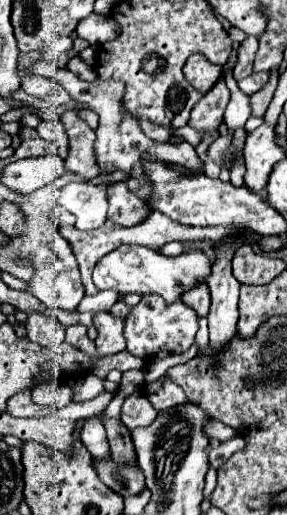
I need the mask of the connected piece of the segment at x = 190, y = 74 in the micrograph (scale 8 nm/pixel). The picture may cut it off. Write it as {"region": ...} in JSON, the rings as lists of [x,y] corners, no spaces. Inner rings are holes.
{"region":[[[192,55],[186,65],[184,65],[184,77],[188,79],[188,83],[200,91],[202,95],[210,91],[210,87],[218,81],[220,73],[222,73],[222,67],[218,65],[212,65],[210,61],[206,61],[206,57],[202,55]]]}

